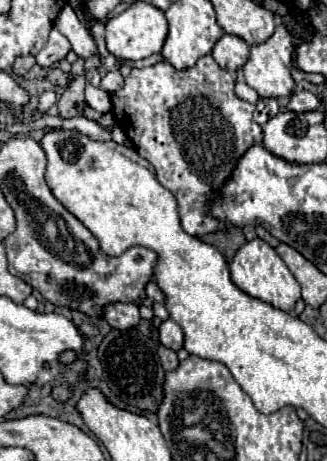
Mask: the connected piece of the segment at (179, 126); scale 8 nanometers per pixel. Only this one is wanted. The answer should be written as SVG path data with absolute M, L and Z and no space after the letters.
M203 56L199 60L199 88L197 88L195 68L179 72L171 64L161 62L149 68L133 68L123 88L111 94L113 116L115 116L117 126L137 146L135 148L137 154L153 164L161 186L165 186L175 196L177 206L179 206L181 226L191 236L209 234L219 226L215 218L205 216L207 198L215 196L221 184L231 176L237 160L245 154L245 150L251 144L262 144L262 141L256 141L256 137L262 137L261 128L253 127L255 106L235 96L233 78L237 78L235 72L223 70L211 56Z

